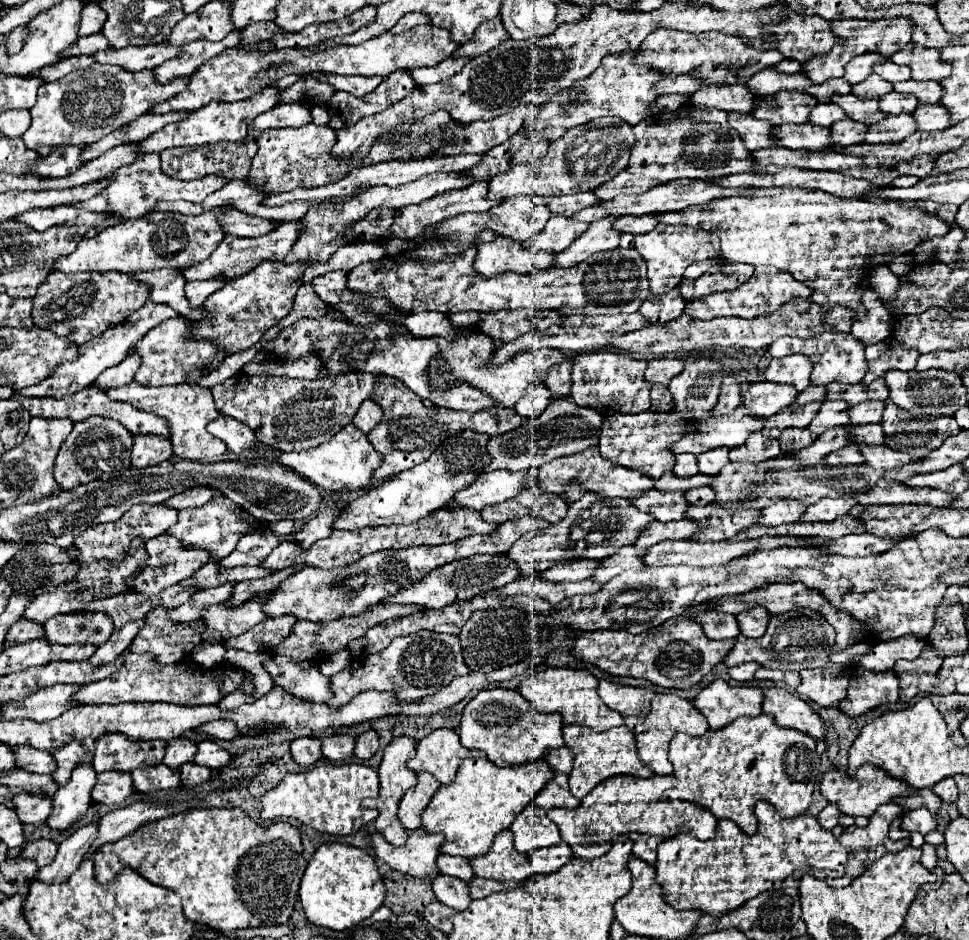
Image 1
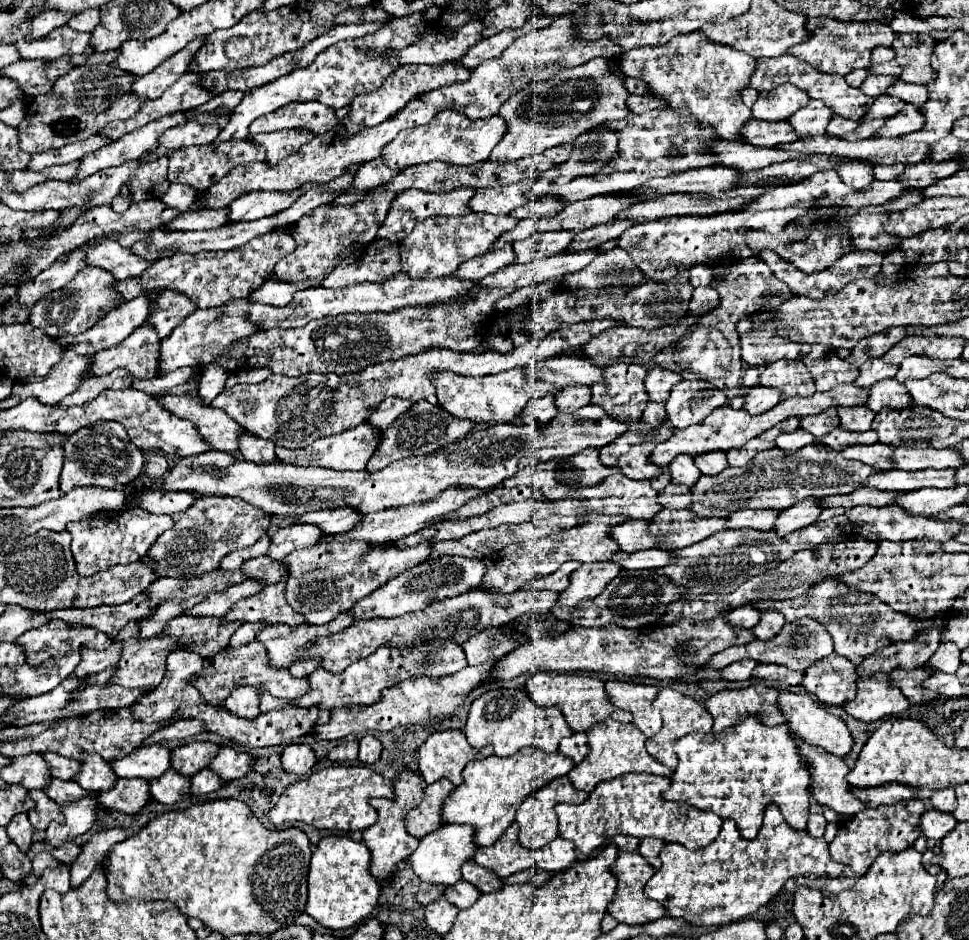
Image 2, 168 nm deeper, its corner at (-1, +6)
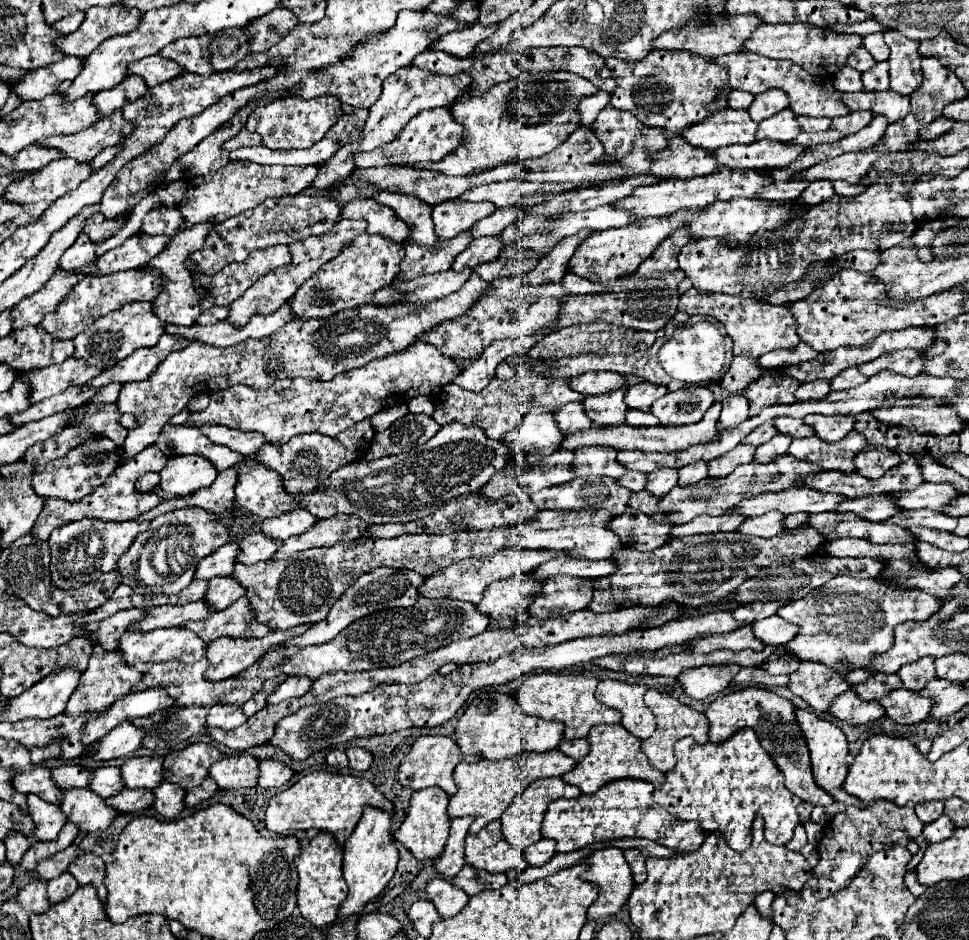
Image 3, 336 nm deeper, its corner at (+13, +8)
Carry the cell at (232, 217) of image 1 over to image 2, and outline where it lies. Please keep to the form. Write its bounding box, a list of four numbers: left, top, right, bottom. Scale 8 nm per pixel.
[171,208,229,230]

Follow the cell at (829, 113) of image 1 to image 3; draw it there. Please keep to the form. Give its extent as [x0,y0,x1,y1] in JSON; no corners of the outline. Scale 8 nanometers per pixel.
[757,108,801,142]

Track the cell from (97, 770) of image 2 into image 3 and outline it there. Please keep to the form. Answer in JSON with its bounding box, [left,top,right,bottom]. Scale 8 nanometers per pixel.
[89,768,125,798]

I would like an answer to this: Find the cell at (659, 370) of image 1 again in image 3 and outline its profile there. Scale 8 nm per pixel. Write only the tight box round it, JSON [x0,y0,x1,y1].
[625,382,667,410]

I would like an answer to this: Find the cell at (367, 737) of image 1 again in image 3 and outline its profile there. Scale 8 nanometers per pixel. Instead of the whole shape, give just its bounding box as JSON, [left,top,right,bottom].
[347,748,373,772]

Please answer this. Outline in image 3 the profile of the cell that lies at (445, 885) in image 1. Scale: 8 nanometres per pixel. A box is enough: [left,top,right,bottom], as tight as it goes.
[427,880,469,918]

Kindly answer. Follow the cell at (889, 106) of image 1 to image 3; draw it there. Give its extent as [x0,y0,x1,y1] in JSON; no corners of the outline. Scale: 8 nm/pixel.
[831,110,873,136]

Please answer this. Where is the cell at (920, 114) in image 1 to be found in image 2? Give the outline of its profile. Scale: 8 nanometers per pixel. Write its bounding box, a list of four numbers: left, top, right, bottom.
[875,104,925,136]

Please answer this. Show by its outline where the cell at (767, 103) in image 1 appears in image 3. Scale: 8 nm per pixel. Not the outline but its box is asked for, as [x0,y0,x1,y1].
[747,88,789,122]

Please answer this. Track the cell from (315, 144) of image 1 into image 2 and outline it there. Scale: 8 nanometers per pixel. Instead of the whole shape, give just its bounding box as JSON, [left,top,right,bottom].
[251,130,315,166]

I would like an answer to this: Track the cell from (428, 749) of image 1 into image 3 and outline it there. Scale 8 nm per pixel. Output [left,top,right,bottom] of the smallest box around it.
[397,736,481,796]

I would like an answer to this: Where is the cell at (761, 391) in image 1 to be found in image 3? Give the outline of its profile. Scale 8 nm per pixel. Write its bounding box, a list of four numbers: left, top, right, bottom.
[717,394,749,430]

